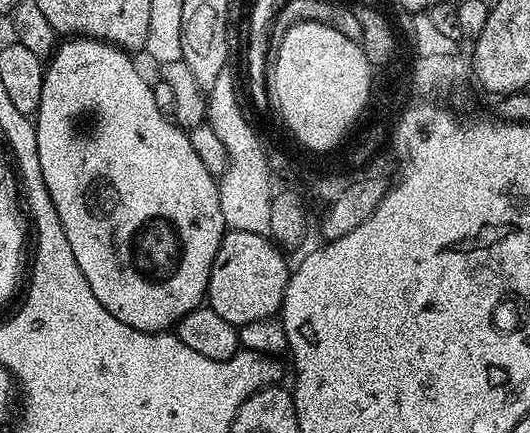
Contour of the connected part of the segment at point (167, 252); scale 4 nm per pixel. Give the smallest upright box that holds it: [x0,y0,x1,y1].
[34,38,226,332]

